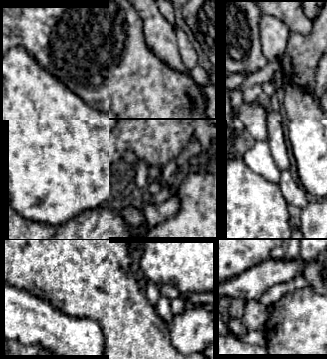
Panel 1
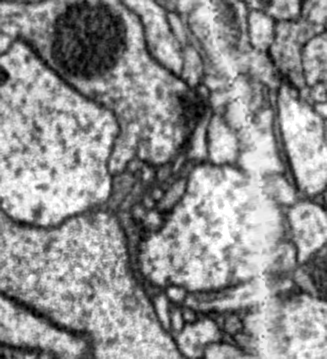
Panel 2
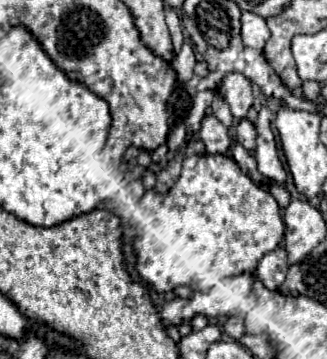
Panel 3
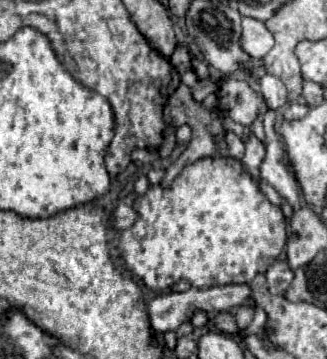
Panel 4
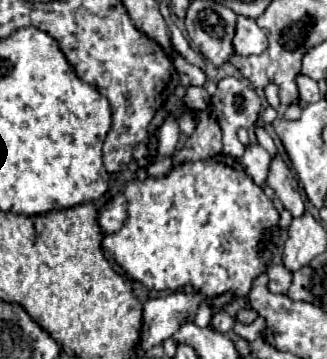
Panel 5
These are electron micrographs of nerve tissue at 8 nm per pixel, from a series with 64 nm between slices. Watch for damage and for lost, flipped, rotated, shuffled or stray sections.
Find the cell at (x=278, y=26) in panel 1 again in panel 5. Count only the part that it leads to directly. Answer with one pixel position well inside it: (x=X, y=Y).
(x=250, y=39)

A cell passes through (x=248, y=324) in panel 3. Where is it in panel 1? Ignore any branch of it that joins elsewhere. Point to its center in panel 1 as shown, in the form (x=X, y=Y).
(x=256, y=316)

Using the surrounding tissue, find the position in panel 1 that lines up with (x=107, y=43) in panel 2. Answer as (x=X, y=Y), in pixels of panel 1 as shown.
(x=108, y=46)

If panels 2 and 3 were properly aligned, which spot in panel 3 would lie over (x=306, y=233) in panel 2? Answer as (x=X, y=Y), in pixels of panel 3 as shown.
(x=302, y=233)

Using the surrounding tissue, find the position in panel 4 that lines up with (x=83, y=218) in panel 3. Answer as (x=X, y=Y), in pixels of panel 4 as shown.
(x=78, y=213)

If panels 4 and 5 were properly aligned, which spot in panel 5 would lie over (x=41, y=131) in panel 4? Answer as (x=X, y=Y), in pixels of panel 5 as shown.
(x=41, y=131)

